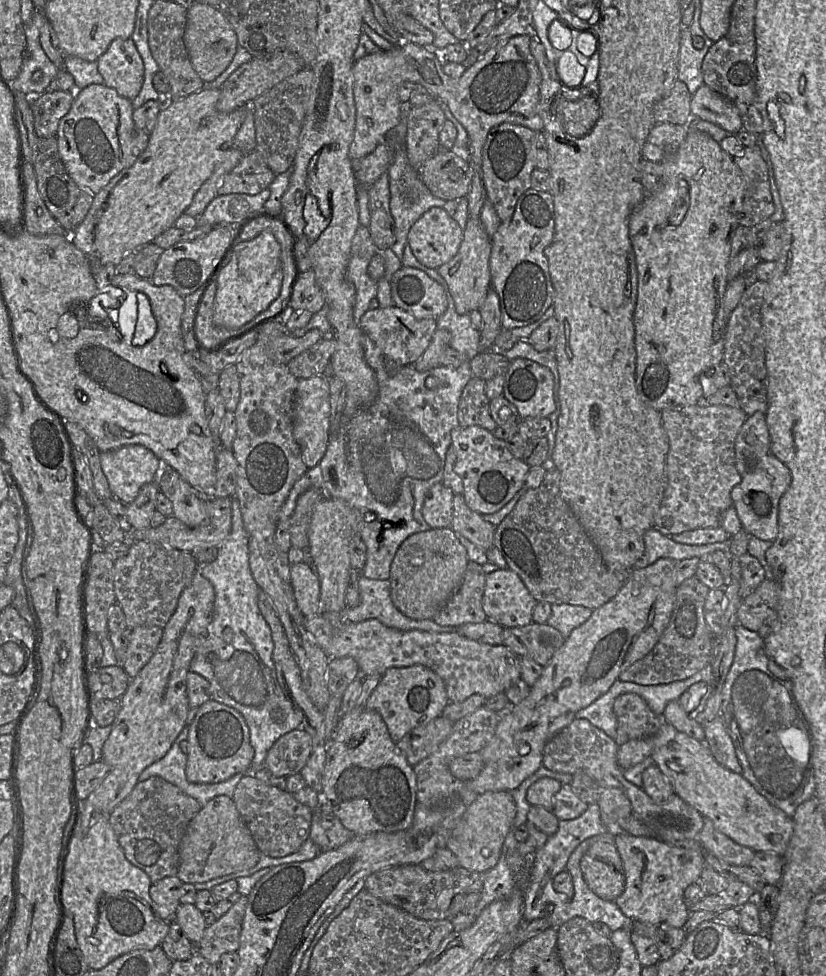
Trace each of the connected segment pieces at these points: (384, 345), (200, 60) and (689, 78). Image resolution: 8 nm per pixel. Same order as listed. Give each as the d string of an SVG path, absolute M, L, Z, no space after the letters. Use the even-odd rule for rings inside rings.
M397 306L368 309L361 317L359 327L381 350L386 361L396 366L413 365L425 352L438 328L435 319L416 319Z
M193 2L187 9L184 45L194 70L205 83L215 80L225 71L239 44L233 27L219 10L207 4Z
M688 27L682 29L677 75L677 79L687 86L691 95L704 85L702 63L707 52L715 43L708 37L702 37L705 46L698 50L693 46L692 36L693 34Z

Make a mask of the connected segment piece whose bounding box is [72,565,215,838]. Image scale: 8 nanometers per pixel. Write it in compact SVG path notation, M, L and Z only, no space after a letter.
M198 565L197 570L193 576L193 579L191 583L182 591L177 607L175 609L175 612L169 619L166 626L163 628L163 635L161 638L161 641L156 649L156 652L154 653L153 657L149 660L149 662L140 670L140 672L130 680L130 683L127 687L126 692L124 695L120 698L121 700L121 709L116 717L116 720L112 724L112 730L109 734L109 737L105 741L103 747L102 747L102 758L101 760L107 765L108 772L101 782L101 784L89 794L89 796L83 800L82 809L80 812L80 815L78 818L76 818L76 824L74 826L74 829L72 831L72 834L83 838L86 836L90 829L90 819L94 814L102 814L102 816L109 816L113 809L121 802L123 801L133 790L135 785L138 783L138 778L141 772L151 765L152 763L158 761L161 759L171 748L172 744L174 743L175 739L178 737L184 726L186 725L186 718L189 710L189 704L188 704L188 697L187 697L187 674L190 671L190 663L195 656L195 653L200 646L200 644L203 642L203 640L206 638L207 635L207 629L209 624L212 621L213 618L213 608L214 608L214 601L215 601L215 591L214 587L211 584L209 580L207 580L199 571L198 571Z

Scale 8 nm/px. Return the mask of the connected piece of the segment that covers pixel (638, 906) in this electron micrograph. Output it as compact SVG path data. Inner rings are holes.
M617 831L614 844L625 873L625 890L615 900L622 913L633 921L666 922L682 928L691 913L684 900L684 891L700 877L705 866L704 850L675 846L657 837L638 837Z

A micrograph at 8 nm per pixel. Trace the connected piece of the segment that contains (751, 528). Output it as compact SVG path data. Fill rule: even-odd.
M755 412L747 417L736 436L734 449L735 466L741 481L731 490L732 506L748 535L773 542L778 533L779 501L790 484L791 473L771 451L764 413Z

